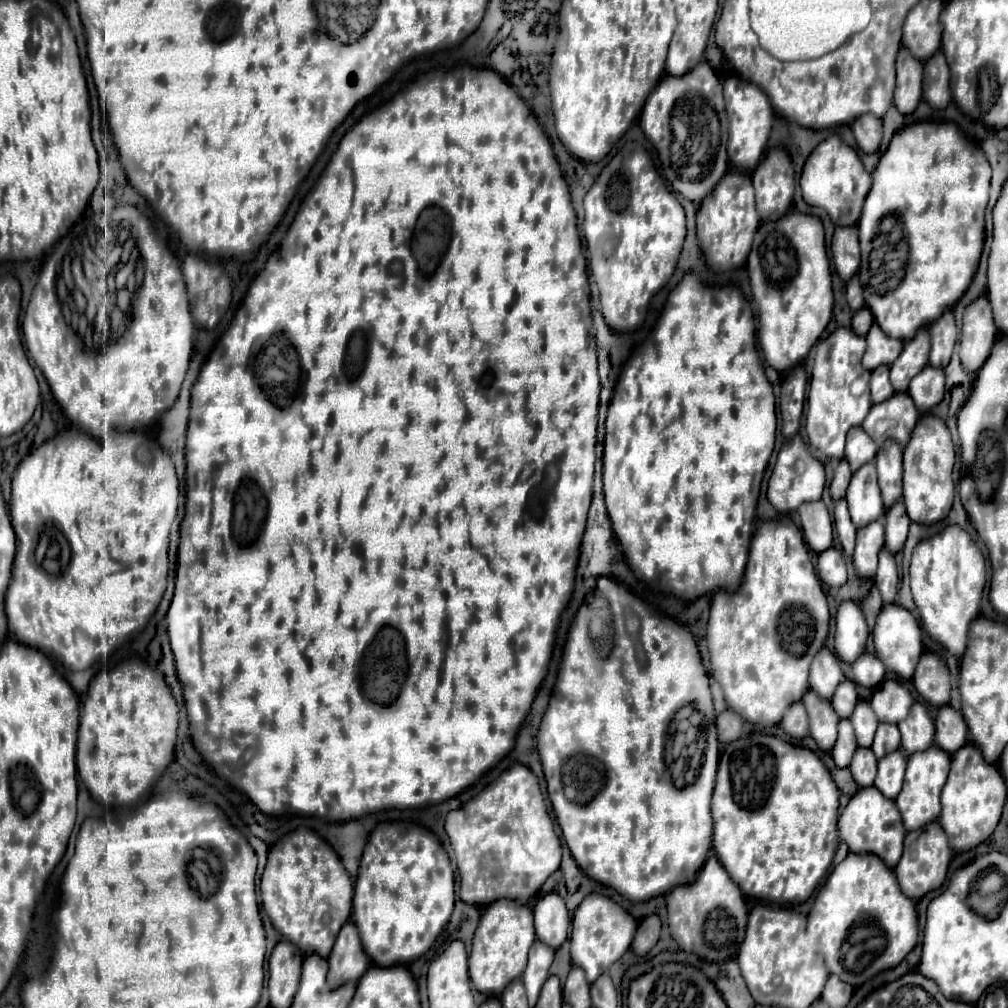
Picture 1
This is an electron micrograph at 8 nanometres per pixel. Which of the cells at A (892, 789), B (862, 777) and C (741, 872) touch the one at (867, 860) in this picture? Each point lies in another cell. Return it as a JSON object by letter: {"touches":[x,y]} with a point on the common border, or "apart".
{"A":"apart","B":"apart","C":{"touches":[821,883]}}

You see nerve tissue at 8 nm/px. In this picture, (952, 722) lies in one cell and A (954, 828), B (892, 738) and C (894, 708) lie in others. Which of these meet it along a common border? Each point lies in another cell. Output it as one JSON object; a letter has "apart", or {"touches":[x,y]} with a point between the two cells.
{"A":{"touches":[959,747]},"B":"apart","C":"apart"}

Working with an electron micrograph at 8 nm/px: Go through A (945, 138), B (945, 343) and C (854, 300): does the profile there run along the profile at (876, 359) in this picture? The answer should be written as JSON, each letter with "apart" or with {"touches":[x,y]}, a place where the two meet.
{"A":{"touches":[887,333]},"B":"apart","C":"apart"}

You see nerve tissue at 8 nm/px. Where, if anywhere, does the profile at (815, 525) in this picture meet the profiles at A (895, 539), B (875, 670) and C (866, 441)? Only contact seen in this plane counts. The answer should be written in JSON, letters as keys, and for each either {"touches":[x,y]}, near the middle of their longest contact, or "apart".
{"A":"apart","B":"apart","C":"apart"}

